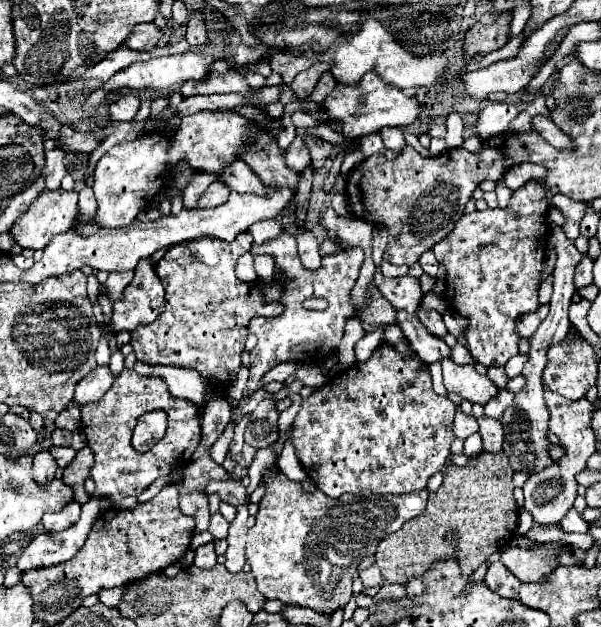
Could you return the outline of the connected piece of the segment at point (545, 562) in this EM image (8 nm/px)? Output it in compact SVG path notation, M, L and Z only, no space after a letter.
M562 542L548 544L548 554L544 554L544 548L540 550L524 550L518 546L510 546L502 552L502 564L520 580L520 582L540 582L546 574L550 574L558 562L554 558L554 550L562 546Z

